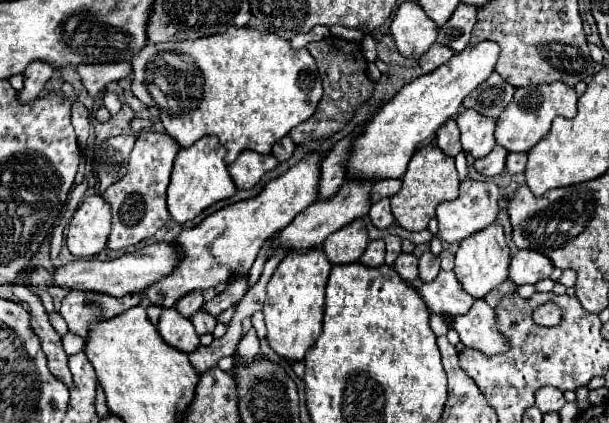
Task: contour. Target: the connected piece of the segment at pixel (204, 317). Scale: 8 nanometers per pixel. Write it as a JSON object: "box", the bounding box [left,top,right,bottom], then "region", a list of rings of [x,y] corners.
{"box":[192,311,216,335],"region":[[[198,311],[192,315],[192,323],[194,323],[194,329],[198,335],[204,335],[204,333],[212,333],[214,327],[216,327],[216,317],[210,315],[208,311]]]}

